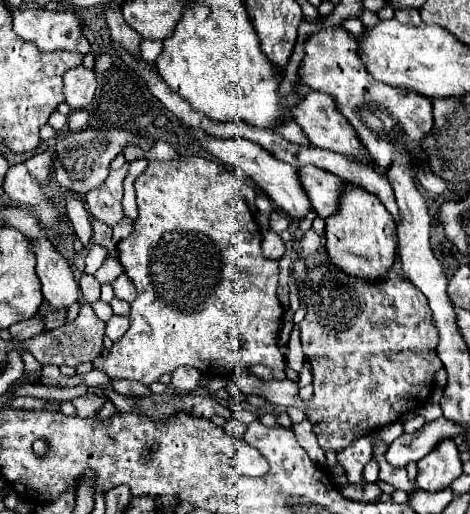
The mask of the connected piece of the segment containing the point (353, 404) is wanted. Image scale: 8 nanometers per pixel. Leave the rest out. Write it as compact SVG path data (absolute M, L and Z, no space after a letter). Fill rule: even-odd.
M320 263L308 269L306 279L300 283L300 299L306 307L306 317L300 321L302 351L312 365L314 375L314 395L310 401L302 401L298 395L298 385L290 379L260 379L250 369L232 375L236 387L246 395L260 395L268 403L284 408L300 407L306 419L312 423L318 443L324 451L342 451L352 441L384 427L398 417L420 409L428 403L434 373L442 367L438 361L438 329L432 321L432 309L426 295L418 291L408 279L390 269L386 277L378 281L368 281L362 277L352 277L332 263Z

